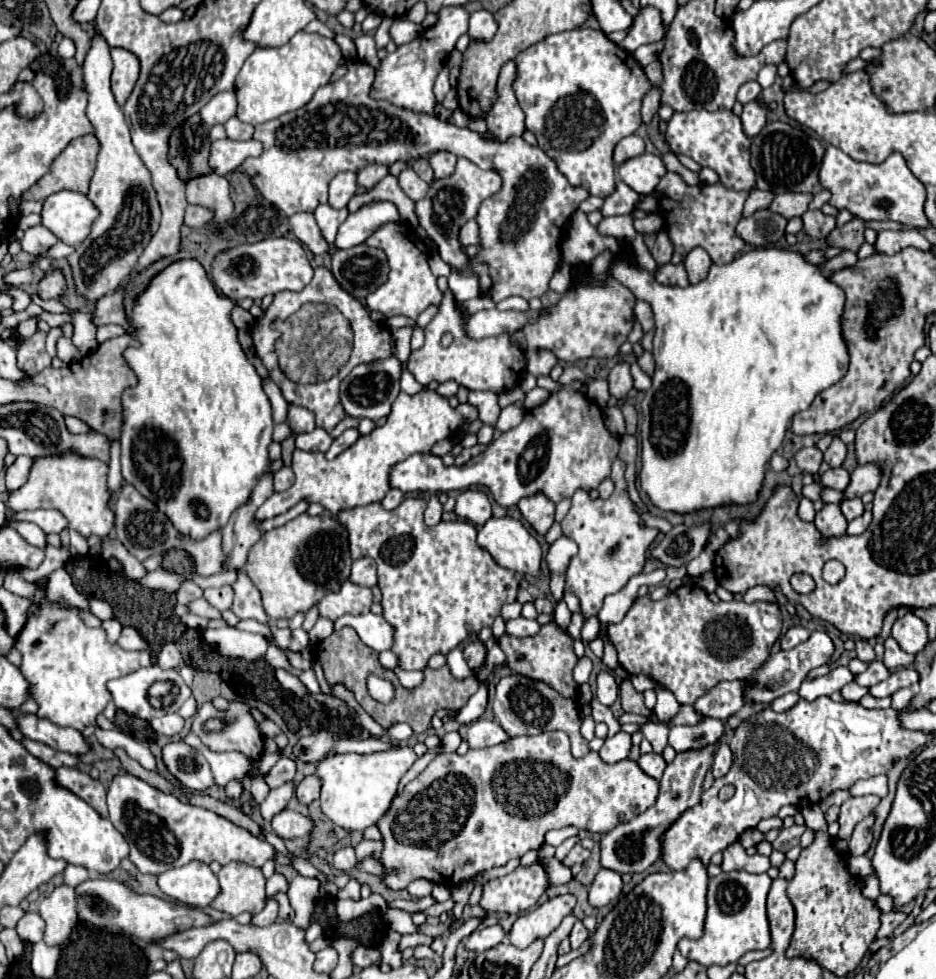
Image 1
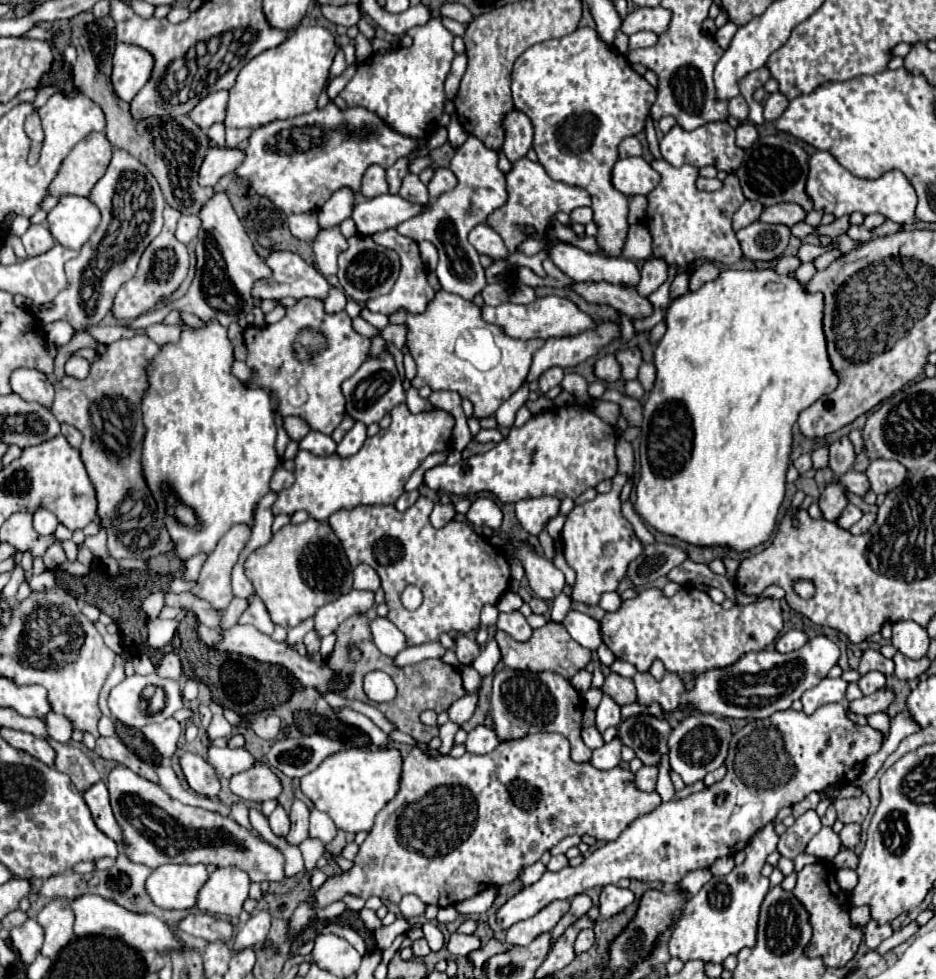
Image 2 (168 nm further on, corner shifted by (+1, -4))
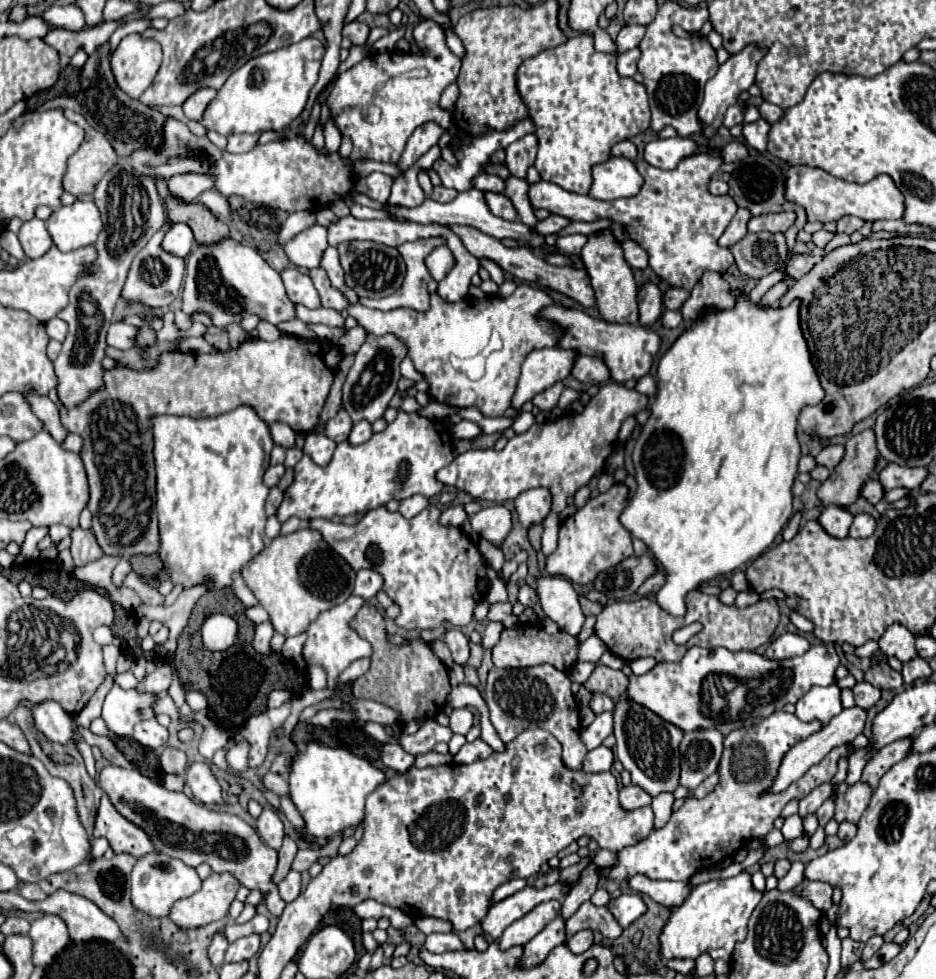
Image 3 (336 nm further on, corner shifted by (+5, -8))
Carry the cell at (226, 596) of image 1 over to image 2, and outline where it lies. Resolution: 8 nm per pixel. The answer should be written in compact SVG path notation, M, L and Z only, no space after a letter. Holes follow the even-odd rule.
M237 524L217 544L215 552L207 556L203 570L191 588L197 598L209 600L213 608L225 610L233 598L231 594L231 568L239 558L239 552L247 544L251 530Z

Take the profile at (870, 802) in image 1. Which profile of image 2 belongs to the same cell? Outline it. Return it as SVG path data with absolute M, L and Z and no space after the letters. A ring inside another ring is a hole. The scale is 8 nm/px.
M863 792L861 796L853 796L853 798L837 798L833 806L837 810L837 820L841 820L843 824L849 822L861 824L869 810L869 796Z

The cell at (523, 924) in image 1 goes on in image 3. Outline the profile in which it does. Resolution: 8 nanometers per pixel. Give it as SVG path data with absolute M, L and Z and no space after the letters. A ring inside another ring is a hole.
M549 900L539 906L535 906L529 914L523 918L515 920L499 938L499 948L507 950L511 946L523 946L527 944L535 934L539 934L557 914L559 914L561 902L559 900Z

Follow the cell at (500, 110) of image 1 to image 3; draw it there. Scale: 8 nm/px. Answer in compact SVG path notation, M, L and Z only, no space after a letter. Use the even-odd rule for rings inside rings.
M529 134L529 136L523 136L521 140L509 144L505 164L513 176L525 178L527 168L535 162L535 154L537 154L537 136Z

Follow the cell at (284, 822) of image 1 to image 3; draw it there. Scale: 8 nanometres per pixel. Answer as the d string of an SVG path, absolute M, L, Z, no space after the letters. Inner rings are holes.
M273 808L263 810L263 814L257 818L257 832L265 840L267 846L271 846L275 850L281 848L285 832L283 832L283 822Z

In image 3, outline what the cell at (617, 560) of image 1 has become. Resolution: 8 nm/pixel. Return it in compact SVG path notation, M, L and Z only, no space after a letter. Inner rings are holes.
M613 484L611 490L599 494L597 498L591 498L581 510L561 522L559 546L551 556L547 556L547 572L551 576L563 576L575 584L585 586L591 584L597 574L633 556L631 534L619 522L619 516L627 506L627 492L629 490L625 484Z

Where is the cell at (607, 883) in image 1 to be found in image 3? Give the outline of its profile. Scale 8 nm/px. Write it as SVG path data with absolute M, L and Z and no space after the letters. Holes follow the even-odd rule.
M621 894L619 898L611 898L607 908L621 928L627 928L633 920L645 914L645 904L639 894Z

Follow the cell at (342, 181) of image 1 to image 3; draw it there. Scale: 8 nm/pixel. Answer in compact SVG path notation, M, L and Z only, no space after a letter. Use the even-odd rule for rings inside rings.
M313 224L305 232L299 232L289 244L285 244L285 254L299 268L317 268L321 254L327 248L327 228Z

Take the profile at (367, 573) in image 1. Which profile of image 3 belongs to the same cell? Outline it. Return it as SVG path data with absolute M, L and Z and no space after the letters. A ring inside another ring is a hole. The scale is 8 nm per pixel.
M359 570L355 578L353 594L369 600L381 590L381 586L383 586L383 578L375 570Z

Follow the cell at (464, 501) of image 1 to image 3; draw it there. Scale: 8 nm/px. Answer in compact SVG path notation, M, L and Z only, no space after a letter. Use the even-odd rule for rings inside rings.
M499 504L485 506L471 516L471 528L479 532L481 538L493 544L501 544L511 530L511 512Z

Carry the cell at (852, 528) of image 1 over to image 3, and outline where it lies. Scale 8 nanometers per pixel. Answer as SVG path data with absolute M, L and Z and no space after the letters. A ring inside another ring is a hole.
M857 514L855 522L849 530L849 536L851 538L867 538L873 534L873 530L875 530L875 518L869 514Z

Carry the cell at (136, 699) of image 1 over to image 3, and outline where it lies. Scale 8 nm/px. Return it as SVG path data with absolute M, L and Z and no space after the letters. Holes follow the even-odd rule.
M113 686L103 702L103 714L109 732L117 736L131 736L133 726L143 720L145 710L153 710L153 704L159 698L151 692L139 692L135 688L125 690L121 686Z

